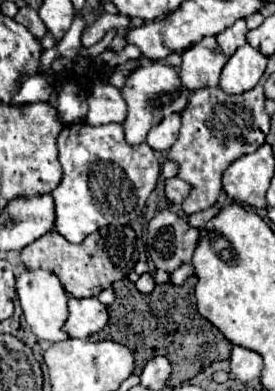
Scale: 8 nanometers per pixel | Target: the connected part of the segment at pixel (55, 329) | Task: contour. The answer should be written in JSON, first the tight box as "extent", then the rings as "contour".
{"extent":[16,270,70,342],"contour":[[[22,270],[16,278],[16,292],[20,298],[20,306],[24,312],[24,318],[30,326],[30,330],[46,342],[62,342],[68,338],[68,334],[62,330],[66,318],[68,318],[68,300],[70,296],[60,286],[58,278],[46,270]]]}

